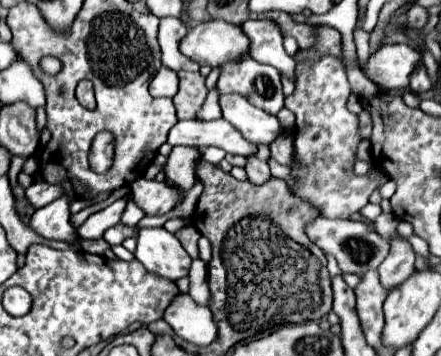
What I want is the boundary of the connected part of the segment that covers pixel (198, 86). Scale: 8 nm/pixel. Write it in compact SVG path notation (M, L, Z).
M179 71L179 91L173 97L177 117L179 119L197 119L197 111L201 109L207 97L205 77L201 73Z

